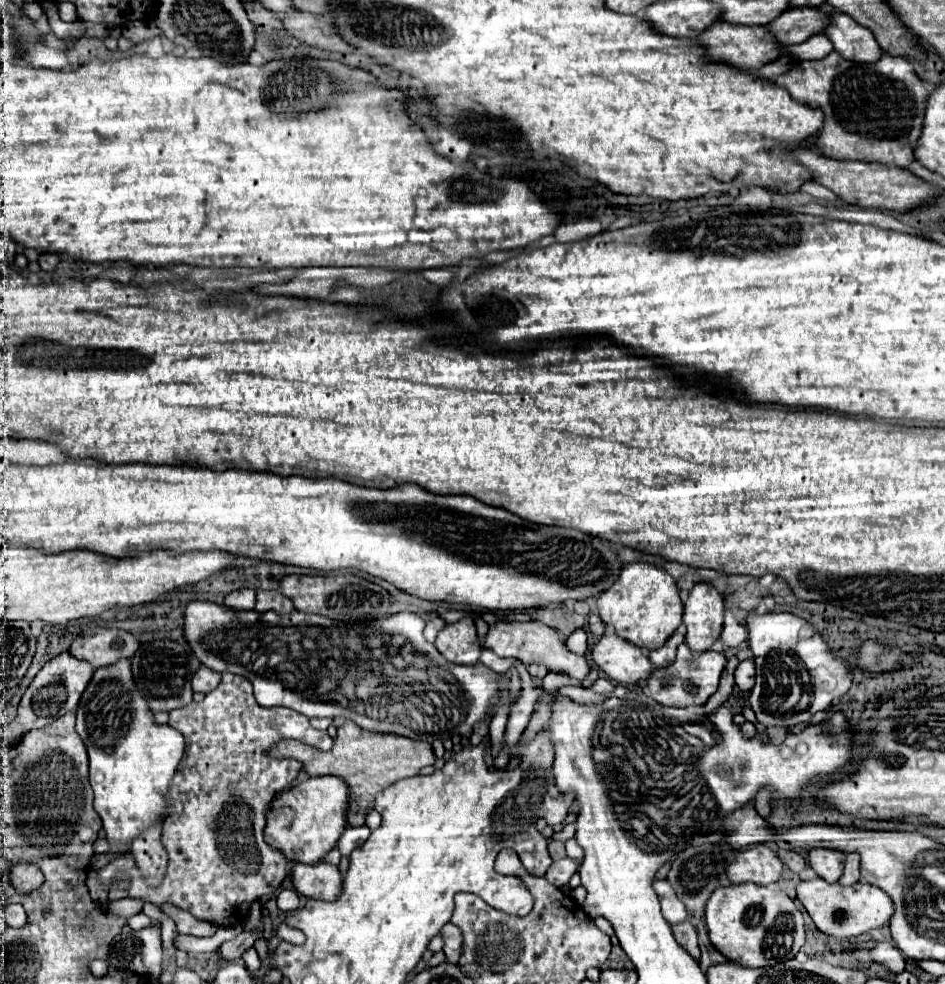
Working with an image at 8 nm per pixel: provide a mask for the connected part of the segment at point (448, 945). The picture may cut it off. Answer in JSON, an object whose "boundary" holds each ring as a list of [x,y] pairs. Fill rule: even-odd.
{"boundary":[[[447,923],[441,931],[443,941],[445,941],[445,959],[451,963],[457,963],[461,957],[461,949],[463,949],[463,935],[459,933],[459,929],[453,923]]]}

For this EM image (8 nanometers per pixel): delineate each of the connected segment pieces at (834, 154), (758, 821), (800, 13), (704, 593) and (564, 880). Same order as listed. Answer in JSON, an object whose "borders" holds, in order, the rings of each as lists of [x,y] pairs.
{"borders":[[[[831,51],[823,59],[797,63],[773,83],[787,89],[791,99],[825,113],[825,127],[815,143],[821,155],[831,159],[877,161],[887,167],[907,167],[915,159],[913,147],[921,135],[929,91],[907,59],[883,51],[875,63],[853,63]]],[[[751,805],[731,813],[731,817],[723,821],[723,827],[727,833],[727,843],[735,849],[755,843],[767,843],[769,839],[773,839],[771,827],[765,819],[757,815],[757,811]]],[[[813,7],[803,9],[787,9],[775,21],[765,25],[765,29],[775,37],[779,45],[803,43],[815,33],[821,33],[827,25],[825,13],[819,13]]],[[[697,583],[685,603],[685,641],[695,651],[707,651],[721,635],[723,595],[711,583]]],[[[565,857],[565,859],[559,859],[559,861],[553,861],[553,865],[547,869],[545,873],[545,879],[555,885],[555,887],[565,887],[569,883],[569,879],[577,873],[579,869],[579,861],[577,859],[571,859],[571,857]]]]}

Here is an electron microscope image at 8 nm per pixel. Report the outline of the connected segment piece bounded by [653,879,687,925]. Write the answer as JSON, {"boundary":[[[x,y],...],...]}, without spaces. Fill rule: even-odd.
{"boundary":[[[655,879],[653,889],[655,889],[655,893],[661,901],[661,911],[663,911],[663,917],[669,921],[669,925],[683,923],[687,919],[687,911],[685,911],[685,905],[677,899],[671,885],[667,881],[657,881]]]}

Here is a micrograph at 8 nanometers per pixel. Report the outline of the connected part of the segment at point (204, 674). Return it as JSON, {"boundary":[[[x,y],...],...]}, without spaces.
{"boundary":[[[201,665],[197,669],[197,673],[195,673],[195,677],[191,679],[191,687],[193,687],[193,691],[209,693],[211,689],[215,689],[219,685],[219,681],[221,681],[221,675],[219,673],[213,673],[211,669],[207,669],[207,667]]]}

